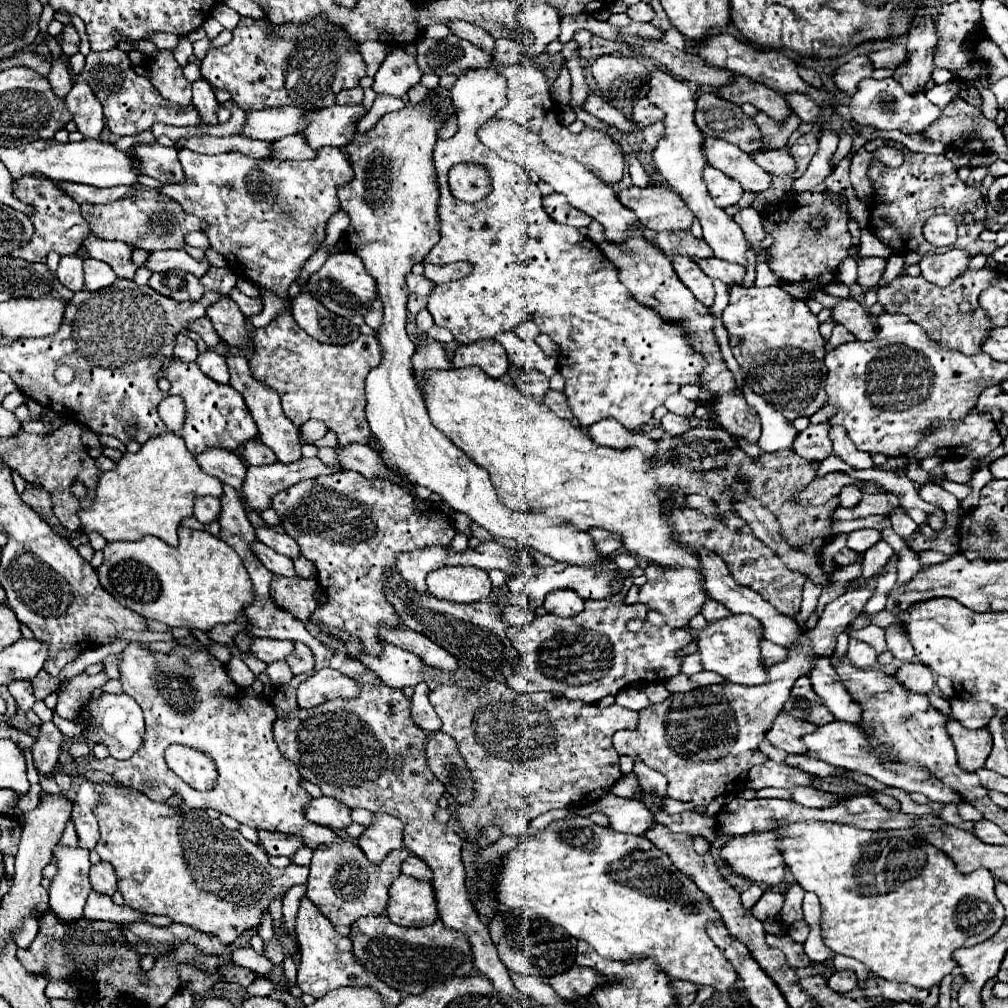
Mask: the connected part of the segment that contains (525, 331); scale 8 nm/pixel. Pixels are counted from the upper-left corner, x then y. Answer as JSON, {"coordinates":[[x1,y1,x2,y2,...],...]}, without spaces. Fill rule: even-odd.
{"coordinates":[[523,322,523,324,519,324,513,332,515,332,519,338,523,338,523,340,535,340,535,338,539,336,539,328,537,328,533,322]]}

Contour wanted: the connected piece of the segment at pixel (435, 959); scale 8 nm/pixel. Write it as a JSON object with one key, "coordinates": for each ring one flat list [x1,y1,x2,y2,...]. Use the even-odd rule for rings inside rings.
{"coordinates":[[367,916,351,926,349,938,353,942,353,954,369,972,387,986,407,994,421,994,425,988,451,978,465,978,473,968,469,942,461,932,445,928,441,920,423,928,403,928,393,924,387,916]]}

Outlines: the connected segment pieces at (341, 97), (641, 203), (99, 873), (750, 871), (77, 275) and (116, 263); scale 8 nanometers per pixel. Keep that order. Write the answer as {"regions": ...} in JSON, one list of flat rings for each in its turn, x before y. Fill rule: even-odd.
{"regions":[[[357,86,353,90,341,90,337,94,337,104,361,104,363,102,363,88]],[[629,186,617,192,623,206,637,212,641,226,653,232,691,230,693,214,685,202,665,186]],[[99,862,95,866,91,866,89,872,89,880,93,890,97,892,105,892,105,894,113,894,117,890,117,878,115,878,115,870,109,862]],[[775,830,745,834,731,838,721,848,721,858,733,866,733,870,751,882,763,882,765,886,777,886,785,880,785,862,777,848,781,838]],[[77,254,61,256,59,268,57,268,57,278,65,288,69,288,73,292,83,290,83,258]],[[89,232,89,236,81,244,81,250,85,252,85,256,107,262,119,278,131,280,135,270,137,270,137,266,131,262,131,248,127,244,121,244,115,240,113,242,101,240,101,238,91,236,91,234,93,232]]]}

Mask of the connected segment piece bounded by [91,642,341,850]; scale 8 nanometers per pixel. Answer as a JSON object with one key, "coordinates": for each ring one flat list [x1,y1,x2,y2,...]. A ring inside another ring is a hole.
{"coordinates":[[133,642,123,650,119,672,123,692,135,698,143,708,147,726,145,740,137,756,129,760,115,760,113,756,105,760,93,758,93,770,103,770,121,784,157,802,179,794,189,808,213,808,249,828,297,836,309,850,341,842,339,834,333,830,305,820,305,804,311,796,301,790,301,774,295,764,285,760,277,750,273,740,277,712,273,704,267,698,255,700,247,696,243,688,233,684,225,666,215,656,191,652,183,646,175,646,169,654,159,654],[185,660,195,666,195,670,183,668],[171,744,191,746,209,754,219,772,213,790,193,790,167,766,165,748]]}

